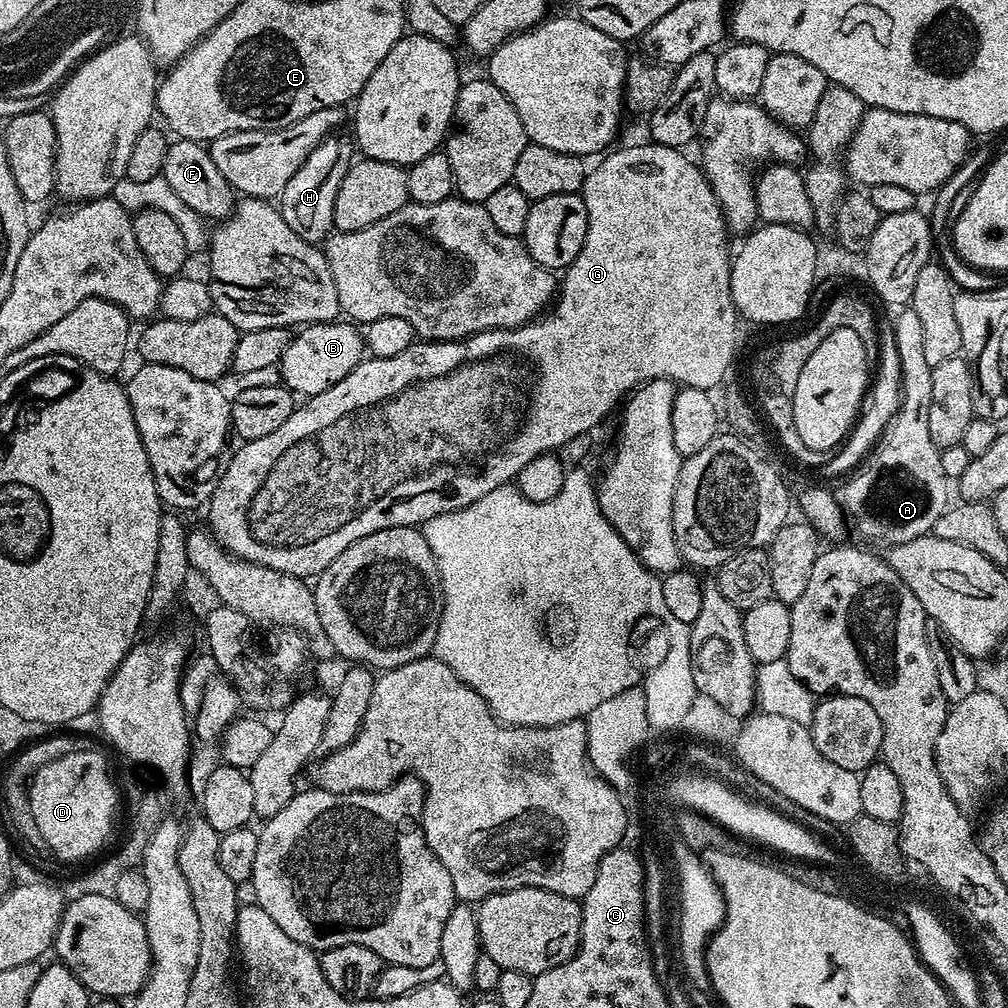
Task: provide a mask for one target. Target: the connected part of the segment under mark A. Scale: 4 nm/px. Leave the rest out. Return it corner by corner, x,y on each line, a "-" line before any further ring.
910,306
901,307
897,312
900,313
894,316
893,330
901,363
901,402
871,451
847,477
848,485
842,495
842,507
851,527
852,524
856,527
862,539
873,540
883,546
910,542
919,536
929,535
934,522
938,522
940,515
950,507
950,481
946,474
942,474
941,448
934,442
934,438
930,438
932,367
930,362
926,362
926,338
922,334
922,321

